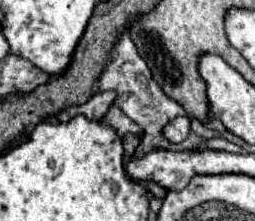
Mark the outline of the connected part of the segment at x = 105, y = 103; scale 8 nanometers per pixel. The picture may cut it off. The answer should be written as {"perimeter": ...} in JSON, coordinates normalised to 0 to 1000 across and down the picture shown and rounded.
{"perimeter":[[[424,407],[424,416],[384,416],[384,425],[369,425],[369,434],[361,434],[337,471],[259,489],[259,498],[227,525],[227,543],[235,543],[235,552],[251,552],[251,543],[267,552],[275,534],[290,534],[290,525],[306,525],[306,516],[337,525],[345,543],[400,543],[400,534],[416,525],[424,489],[439,480],[447,443],[455,443],[455,416],[447,416],[447,407]]]}

